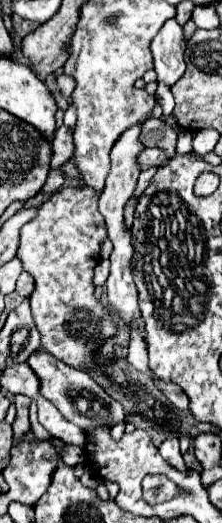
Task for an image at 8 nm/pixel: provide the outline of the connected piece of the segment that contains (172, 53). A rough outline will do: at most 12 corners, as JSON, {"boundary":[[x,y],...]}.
{"boundary":[[168,19],[154,37],[157,80],[174,85],[184,75],[184,29]]}

